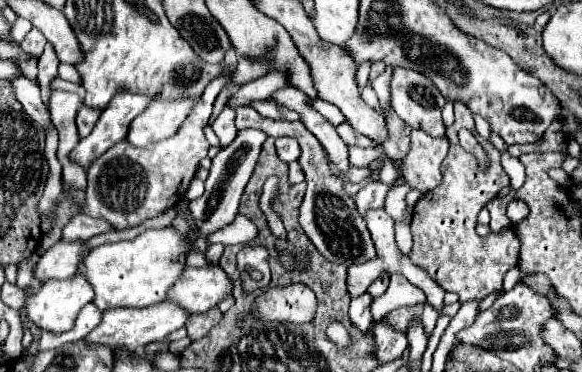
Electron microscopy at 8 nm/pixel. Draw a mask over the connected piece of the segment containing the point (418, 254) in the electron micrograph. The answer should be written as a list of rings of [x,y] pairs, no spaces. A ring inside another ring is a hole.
[[[455,102],[454,117],[454,123],[446,128],[446,136],[450,140],[450,152],[448,152],[448,156],[442,162],[442,176],[448,176],[448,184],[442,182],[434,192],[428,192],[424,198],[418,200],[418,206],[414,208],[414,226],[412,226],[414,246],[410,250],[410,258],[412,258],[412,262],[416,266],[420,266],[422,270],[426,270],[444,290],[456,292],[462,302],[468,302],[468,300],[474,300],[474,298],[486,298],[494,290],[502,290],[502,282],[504,282],[506,272],[518,264],[518,246],[520,246],[520,241],[512,229],[503,229],[498,233],[490,231],[484,238],[476,234],[474,228],[476,228],[478,212],[504,186],[510,184],[510,178],[508,178],[508,174],[500,166],[500,152],[488,140],[476,136],[478,142],[480,142],[480,146],[484,148],[484,152],[488,156],[488,168],[486,170],[480,170],[478,168],[478,160],[470,152],[462,150],[458,138],[460,129],[472,129],[475,135],[479,135],[476,134],[473,115],[469,108],[465,104]]]

